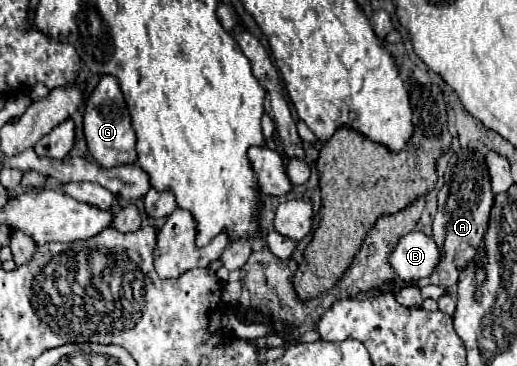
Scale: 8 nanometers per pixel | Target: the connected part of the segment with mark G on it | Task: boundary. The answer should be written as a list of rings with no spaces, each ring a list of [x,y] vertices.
[[[103,75],[97,87],[93,89],[93,93],[89,95],[85,103],[85,115],[83,115],[83,133],[85,133],[89,153],[101,167],[115,167],[123,163],[133,163],[137,159],[137,151],[135,151],[137,137],[131,127],[131,117],[123,93],[119,89],[117,77]]]

